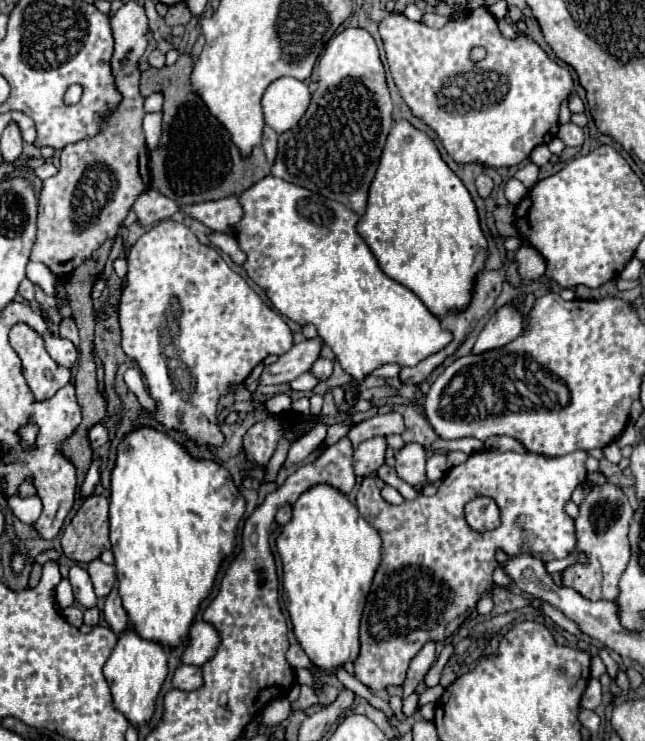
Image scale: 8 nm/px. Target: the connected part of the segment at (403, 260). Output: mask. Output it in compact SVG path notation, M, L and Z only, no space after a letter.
M397 121L387 137L375 181L369 189L367 213L361 217L357 231L373 251L381 271L409 287L435 317L443 319L451 311L465 311L469 307L477 283L475 277L483 271L489 257L477 207L461 179L441 159L435 143L407 121Z

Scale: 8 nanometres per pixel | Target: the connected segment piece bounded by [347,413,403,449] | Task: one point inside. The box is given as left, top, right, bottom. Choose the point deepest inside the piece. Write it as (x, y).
(387, 423)

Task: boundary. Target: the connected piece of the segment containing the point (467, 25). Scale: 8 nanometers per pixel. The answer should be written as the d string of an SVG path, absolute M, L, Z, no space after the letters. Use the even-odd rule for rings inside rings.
M475 9L469 19L447 23L441 29L431 29L423 23L409 21L405 15L391 13L379 23L379 35L385 45L389 71L403 101L417 119L437 133L455 163L513 167L525 161L533 147L549 143L557 135L559 103L567 99L573 89L569 71L551 61L531 37L519 35L515 41L505 39L497 29L495 17L487 9ZM477 45L487 49L487 57L481 61L469 57L471 49Z

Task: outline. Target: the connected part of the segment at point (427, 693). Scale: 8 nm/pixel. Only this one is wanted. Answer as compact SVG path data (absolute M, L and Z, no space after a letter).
M439 684L433 688L426 689L419 698L419 703L417 710L420 710L427 703L437 703L437 701L441 698L445 689Z

